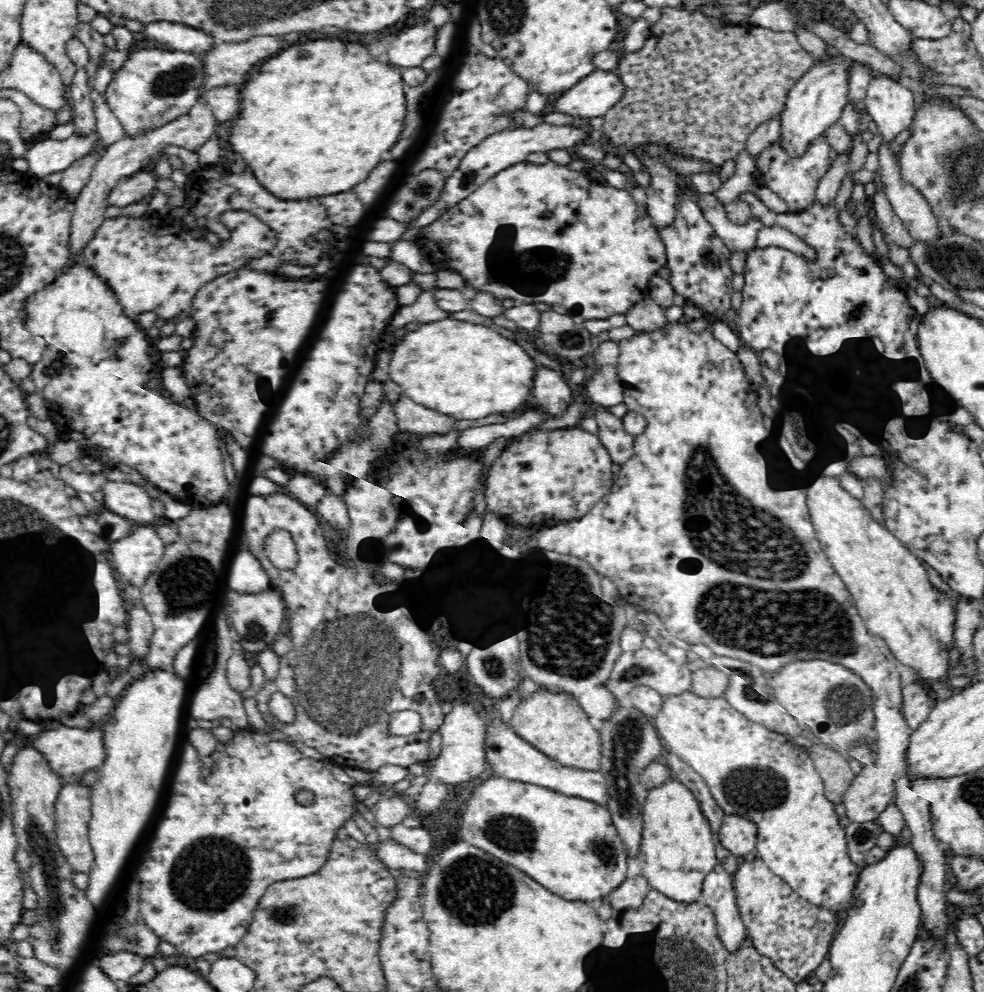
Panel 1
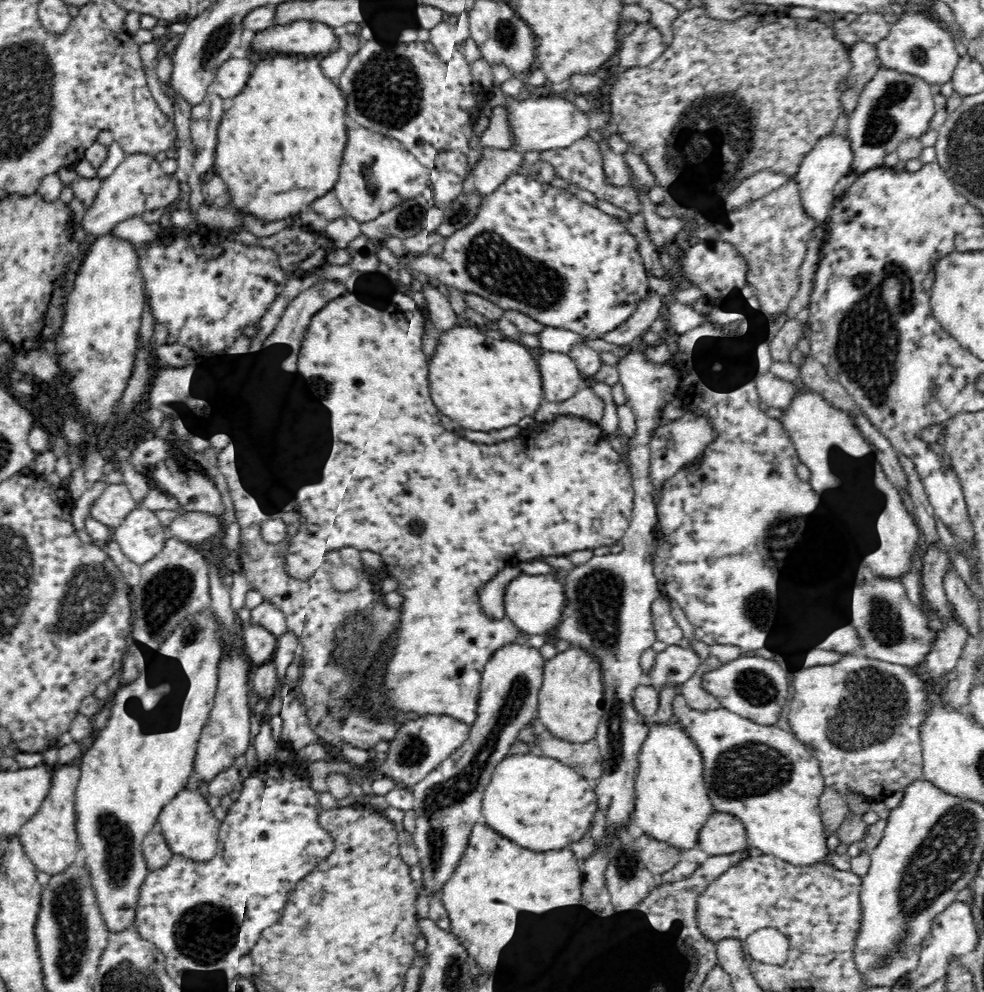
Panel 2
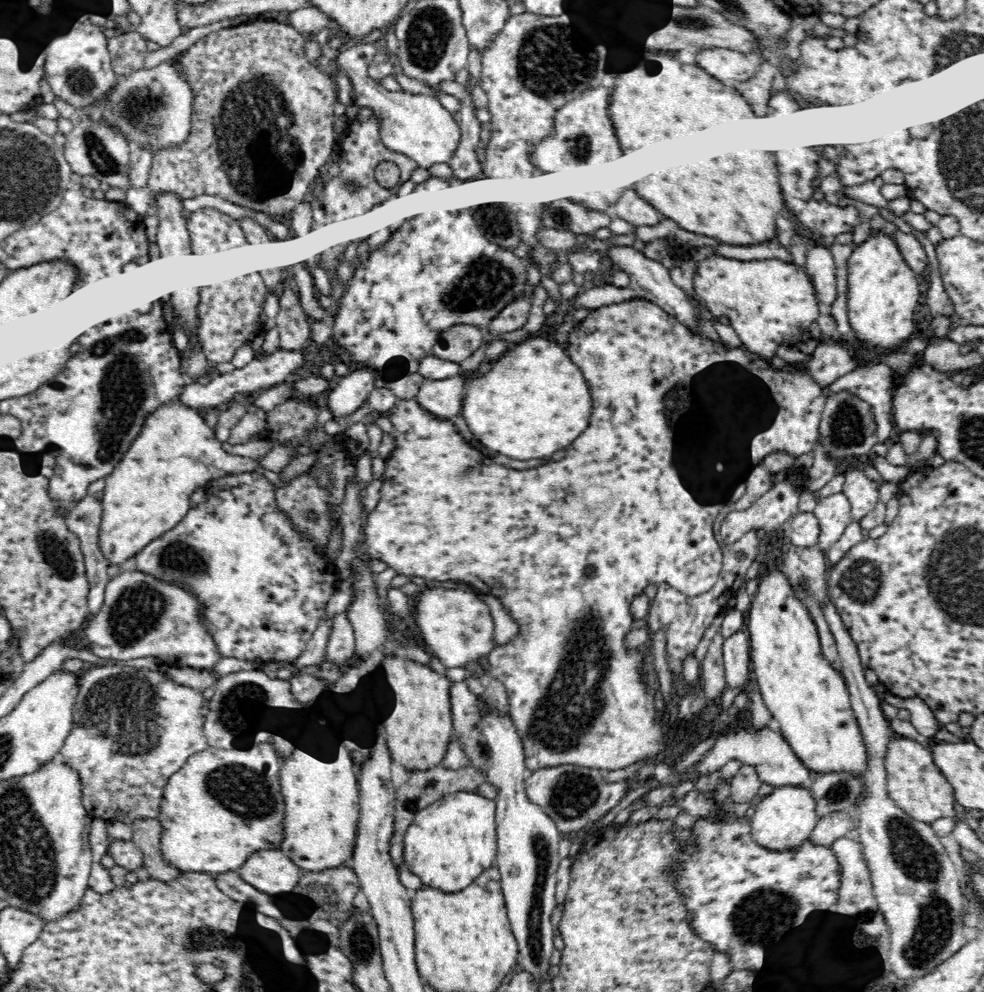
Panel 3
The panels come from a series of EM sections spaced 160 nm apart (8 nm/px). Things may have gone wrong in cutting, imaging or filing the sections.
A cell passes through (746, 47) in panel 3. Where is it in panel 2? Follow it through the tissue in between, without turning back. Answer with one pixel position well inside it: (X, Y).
(308, 38)

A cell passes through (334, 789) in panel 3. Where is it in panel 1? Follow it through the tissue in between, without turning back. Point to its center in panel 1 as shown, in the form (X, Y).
(677, 849)

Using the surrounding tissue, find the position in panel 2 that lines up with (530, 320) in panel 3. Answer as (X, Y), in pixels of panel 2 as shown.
(457, 300)

